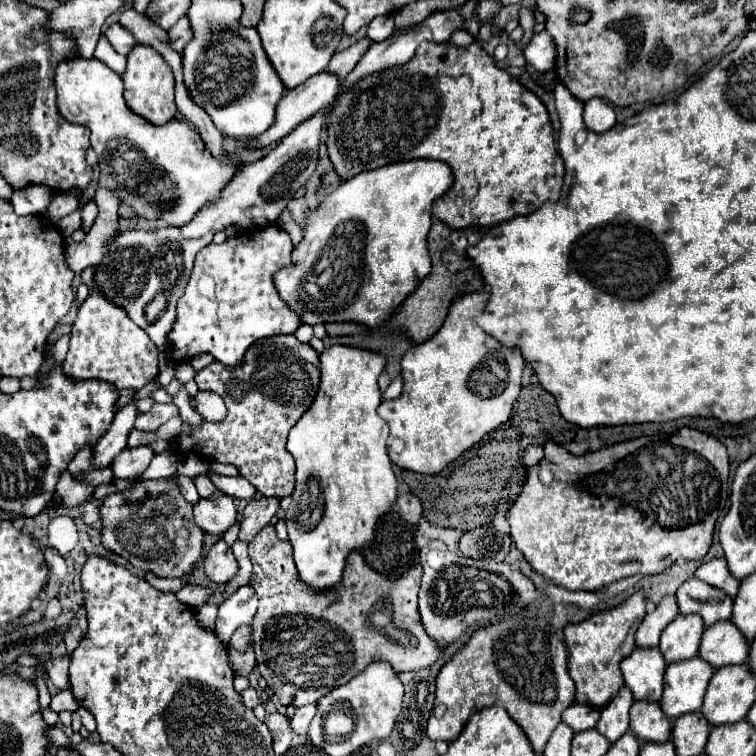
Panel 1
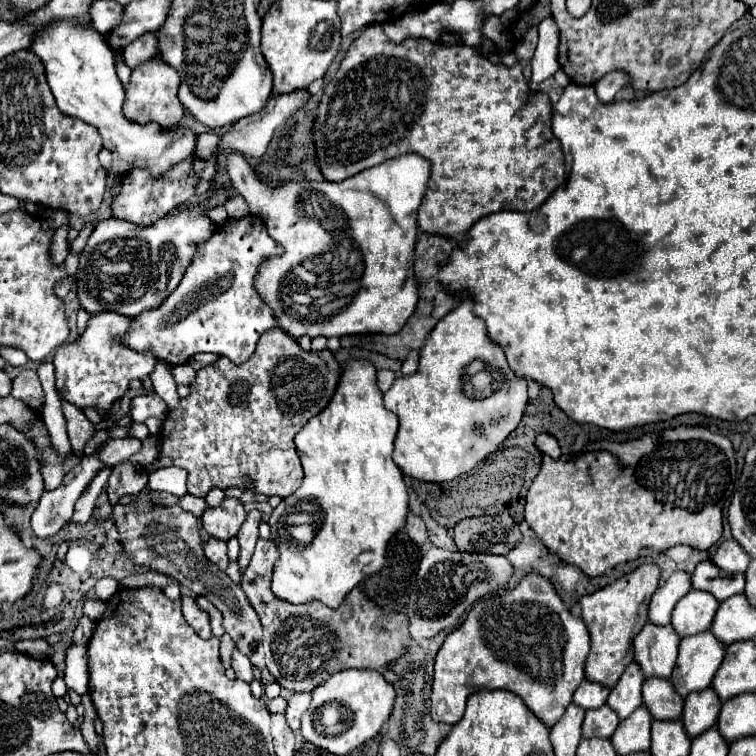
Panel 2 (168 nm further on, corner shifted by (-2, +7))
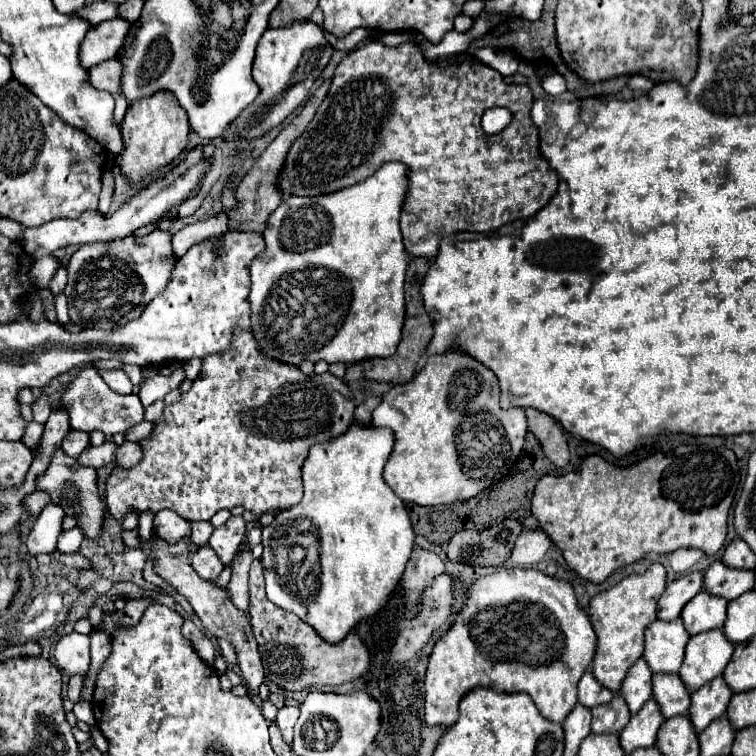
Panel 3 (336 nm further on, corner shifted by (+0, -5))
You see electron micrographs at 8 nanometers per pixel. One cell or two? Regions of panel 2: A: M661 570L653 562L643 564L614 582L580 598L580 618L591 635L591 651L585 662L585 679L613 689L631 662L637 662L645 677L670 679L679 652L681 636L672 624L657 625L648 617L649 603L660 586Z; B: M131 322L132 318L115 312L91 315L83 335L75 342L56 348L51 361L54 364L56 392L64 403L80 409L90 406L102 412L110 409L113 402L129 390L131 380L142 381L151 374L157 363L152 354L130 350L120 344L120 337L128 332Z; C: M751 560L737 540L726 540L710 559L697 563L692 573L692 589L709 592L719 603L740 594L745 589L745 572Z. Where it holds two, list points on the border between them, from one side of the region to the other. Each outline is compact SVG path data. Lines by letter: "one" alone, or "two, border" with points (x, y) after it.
A: two, border (648, 620), (633, 639), (634, 660)
B: one
C: two, border (710, 558), (726, 574), (734, 574), (737, 571), (744, 573)

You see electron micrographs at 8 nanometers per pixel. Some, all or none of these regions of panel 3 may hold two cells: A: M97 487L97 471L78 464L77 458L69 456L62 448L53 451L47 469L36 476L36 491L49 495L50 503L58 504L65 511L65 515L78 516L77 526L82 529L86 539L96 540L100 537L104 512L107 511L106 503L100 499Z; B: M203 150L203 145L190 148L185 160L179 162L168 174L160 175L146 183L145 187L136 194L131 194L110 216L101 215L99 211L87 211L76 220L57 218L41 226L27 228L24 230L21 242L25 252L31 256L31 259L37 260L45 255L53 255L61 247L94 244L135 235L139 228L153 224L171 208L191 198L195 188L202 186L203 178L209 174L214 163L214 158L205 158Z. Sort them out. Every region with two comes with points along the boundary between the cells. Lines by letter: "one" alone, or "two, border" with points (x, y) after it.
A: one
B: one

